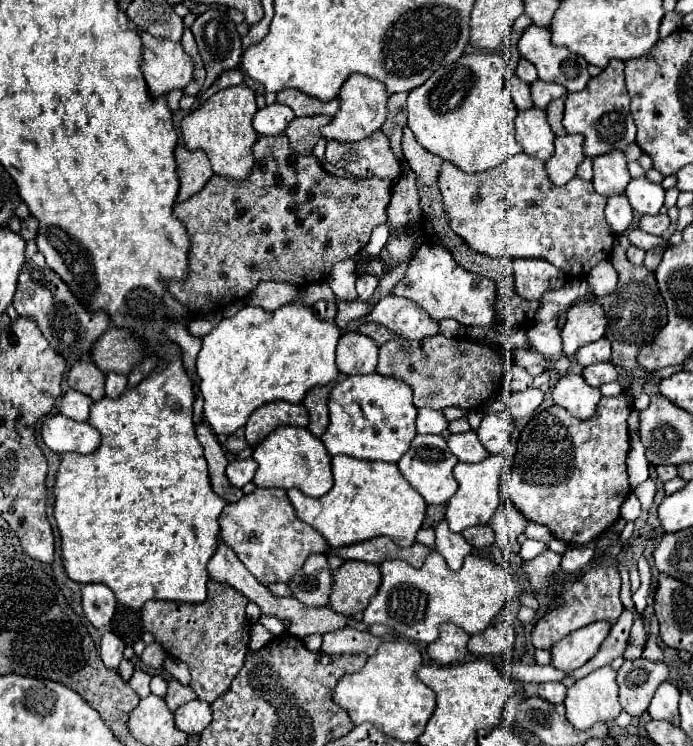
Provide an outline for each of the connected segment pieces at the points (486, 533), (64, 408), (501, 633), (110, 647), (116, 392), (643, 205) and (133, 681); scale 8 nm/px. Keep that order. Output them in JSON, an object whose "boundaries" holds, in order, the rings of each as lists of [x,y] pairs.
{"boundaries":[[[[484,524],[484,526],[472,526],[472,528],[466,528],[462,532],[462,536],[468,540],[468,544],[472,544],[474,548],[486,548],[494,542],[494,530],[492,526]]],[[[68,390],[62,396],[62,404],[60,404],[60,414],[76,420],[76,422],[84,422],[88,420],[88,410],[92,406],[92,400],[76,390]]],[[[498,620],[486,630],[470,636],[468,651],[479,657],[505,656],[514,649],[514,642],[516,642],[514,626]]],[[[104,632],[98,652],[100,652],[100,658],[106,666],[118,668],[118,664],[122,660],[122,652],[124,652],[124,642],[114,632]]],[[[108,372],[106,374],[106,396],[108,398],[118,398],[126,390],[126,376]]],[[[648,178],[630,180],[626,186],[626,196],[638,214],[658,214],[664,206],[664,188]]],[[[140,668],[134,670],[134,674],[132,674],[132,678],[130,678],[130,686],[132,686],[134,692],[138,692],[140,698],[144,698],[144,696],[150,694],[150,678],[152,678],[152,676],[150,676],[148,672],[144,672],[144,670],[140,670]]]]}

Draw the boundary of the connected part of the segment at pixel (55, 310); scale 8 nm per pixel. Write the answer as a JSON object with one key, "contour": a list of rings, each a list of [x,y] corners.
{"contour":[[[36,252],[30,260],[24,262],[12,304],[20,316],[34,318],[46,340],[68,362],[84,354],[90,354],[94,340],[110,326],[110,318],[106,312],[88,312],[84,306],[80,306],[80,302],[72,296],[70,288],[60,280],[60,276],[56,276],[56,272],[52,272],[46,266],[44,256],[40,252]]]}

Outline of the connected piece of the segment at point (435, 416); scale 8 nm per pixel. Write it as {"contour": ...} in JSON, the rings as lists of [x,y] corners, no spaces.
{"contour":[[[420,408],[416,418],[418,434],[442,434],[448,428],[448,422],[440,410]]]}

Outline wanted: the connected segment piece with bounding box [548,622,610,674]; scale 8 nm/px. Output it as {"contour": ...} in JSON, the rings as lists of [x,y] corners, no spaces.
{"contour":[[[594,622],[586,628],[578,628],[576,632],[570,632],[562,640],[550,646],[550,666],[562,672],[572,672],[586,664],[600,648],[604,638],[610,632],[610,624]]]}

